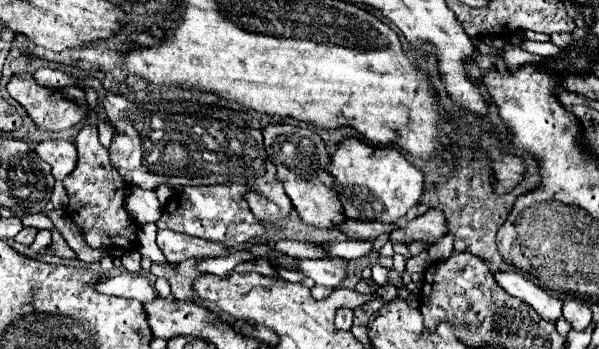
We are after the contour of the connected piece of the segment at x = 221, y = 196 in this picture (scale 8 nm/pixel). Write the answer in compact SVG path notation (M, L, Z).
M215 184L215 186L189 186L183 192L175 194L169 204L163 208L163 214L157 222L157 228L167 228L173 232L197 236L211 242L221 242L225 246L233 246L239 242L259 240L265 228L261 222L251 214L247 200L243 194L247 186L239 184Z

